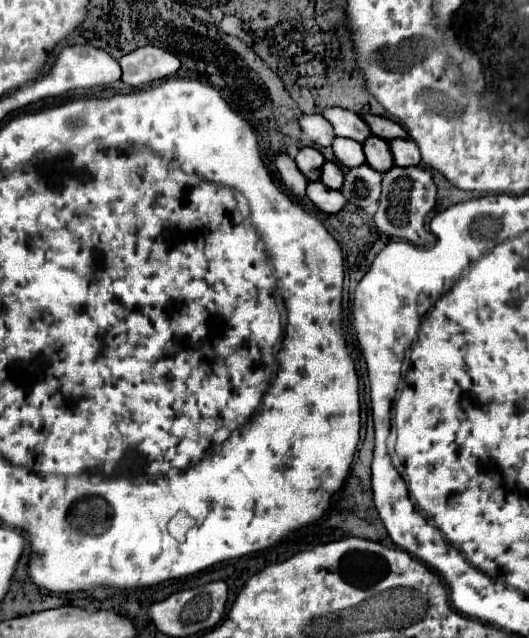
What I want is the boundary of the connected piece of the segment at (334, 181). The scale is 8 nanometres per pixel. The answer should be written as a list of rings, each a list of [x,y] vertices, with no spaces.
[[[325,162],[323,170],[321,170],[321,182],[325,186],[329,186],[331,190],[341,190],[341,186],[343,186],[343,172],[341,172],[341,168],[337,164],[333,164],[333,162]]]

